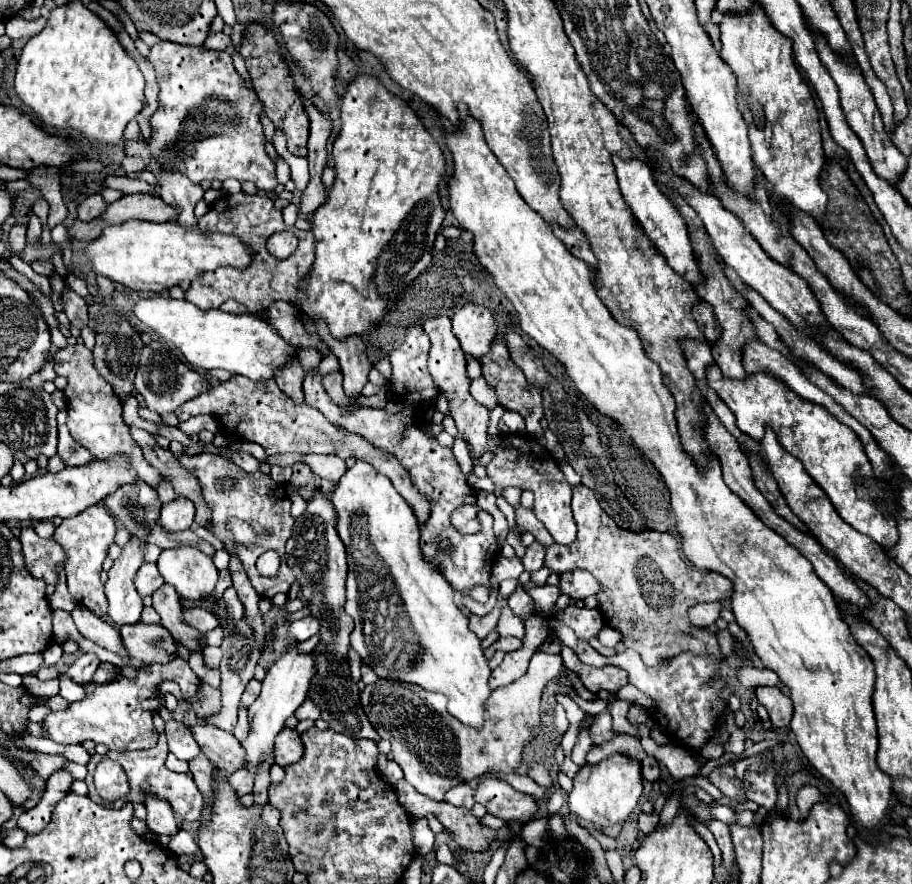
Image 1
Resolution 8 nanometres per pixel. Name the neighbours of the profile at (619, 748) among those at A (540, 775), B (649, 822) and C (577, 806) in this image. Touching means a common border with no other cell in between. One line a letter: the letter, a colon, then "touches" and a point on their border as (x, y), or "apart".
A: apart
B: apart
C: touches (612, 756)

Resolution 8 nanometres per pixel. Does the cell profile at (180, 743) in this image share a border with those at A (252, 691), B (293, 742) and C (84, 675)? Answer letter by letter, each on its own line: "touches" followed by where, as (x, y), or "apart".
A: apart
B: apart
C: apart

